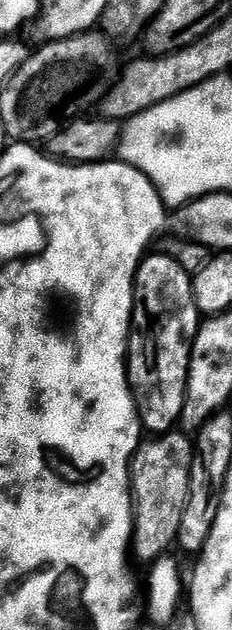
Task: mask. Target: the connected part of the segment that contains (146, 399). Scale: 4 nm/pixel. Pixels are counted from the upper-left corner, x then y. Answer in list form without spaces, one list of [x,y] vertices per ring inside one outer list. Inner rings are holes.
[[[145,255],[136,271],[132,335],[128,337],[128,385],[136,399],[143,431],[171,432],[180,423],[188,385],[192,344],[202,323],[189,269],[172,256]]]

